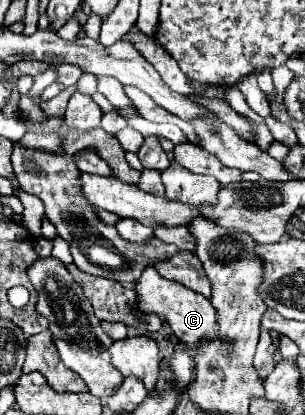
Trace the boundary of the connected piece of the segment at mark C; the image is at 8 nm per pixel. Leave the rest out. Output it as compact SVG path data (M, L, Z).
M154 267L144 269L142 277L136 281L136 293L138 293L138 299L140 299L140 311L142 313L156 313L160 317L166 317L174 335L180 341L184 341L188 347L198 349L200 343L220 341L218 313L204 295L200 295L196 291L190 291L182 283L162 279Z

